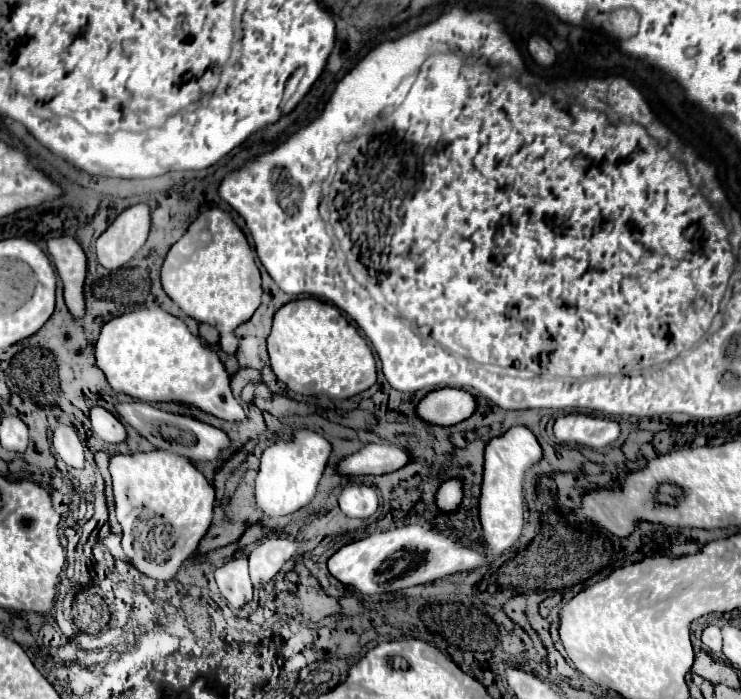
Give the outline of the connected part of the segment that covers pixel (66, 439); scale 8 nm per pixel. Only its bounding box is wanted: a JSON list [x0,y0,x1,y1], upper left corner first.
[52,425,84,469]

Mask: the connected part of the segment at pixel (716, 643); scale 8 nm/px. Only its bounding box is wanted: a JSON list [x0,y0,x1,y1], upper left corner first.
[702,625,722,653]

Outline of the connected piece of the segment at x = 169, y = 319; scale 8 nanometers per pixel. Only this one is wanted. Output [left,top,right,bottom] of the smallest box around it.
[96,307,246,421]

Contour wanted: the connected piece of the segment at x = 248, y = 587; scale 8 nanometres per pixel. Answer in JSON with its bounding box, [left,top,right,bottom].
[216,557,252,609]

